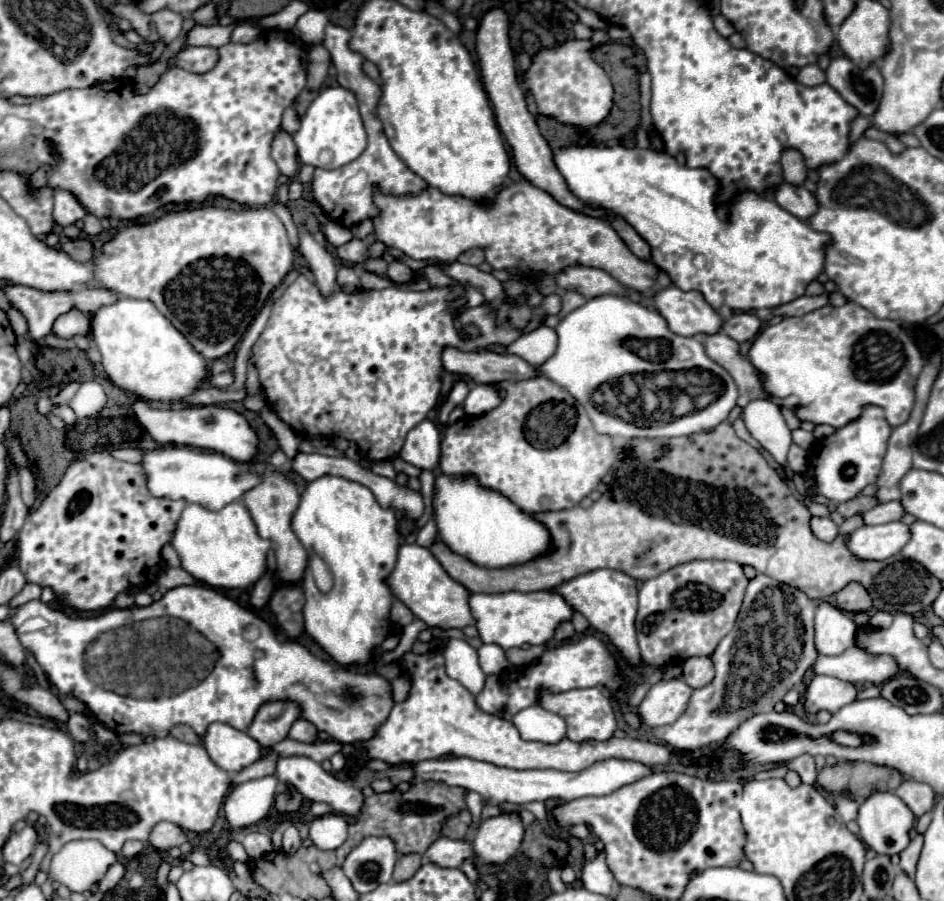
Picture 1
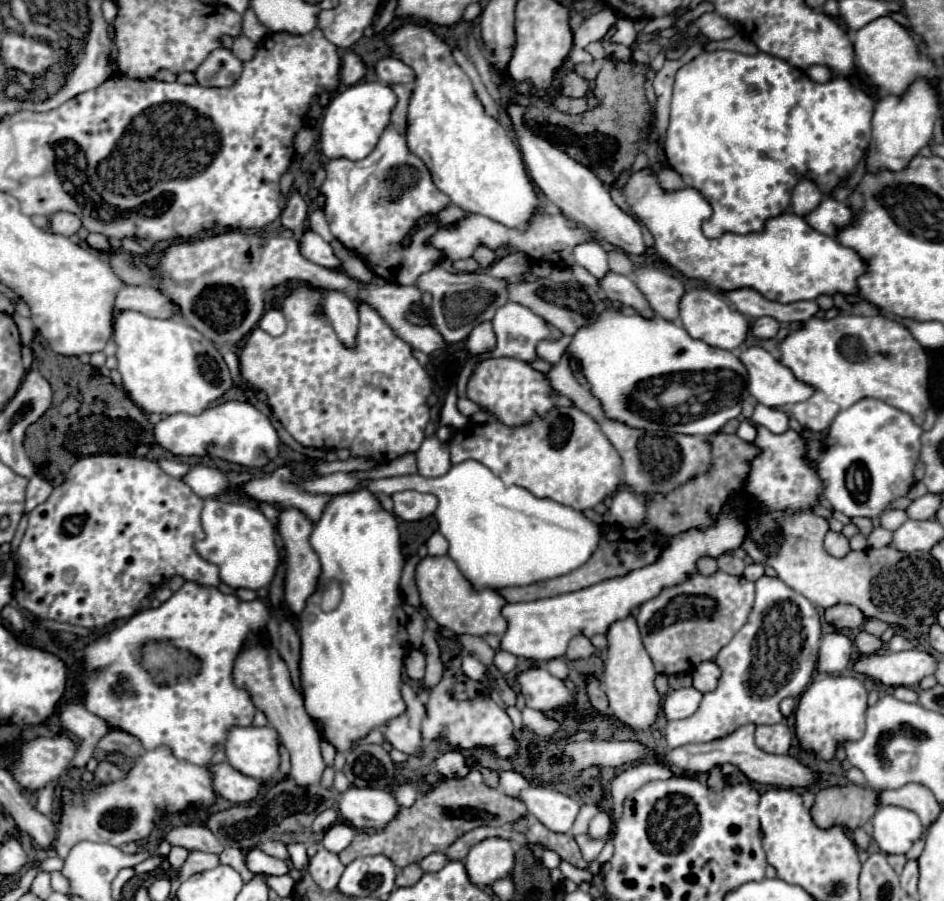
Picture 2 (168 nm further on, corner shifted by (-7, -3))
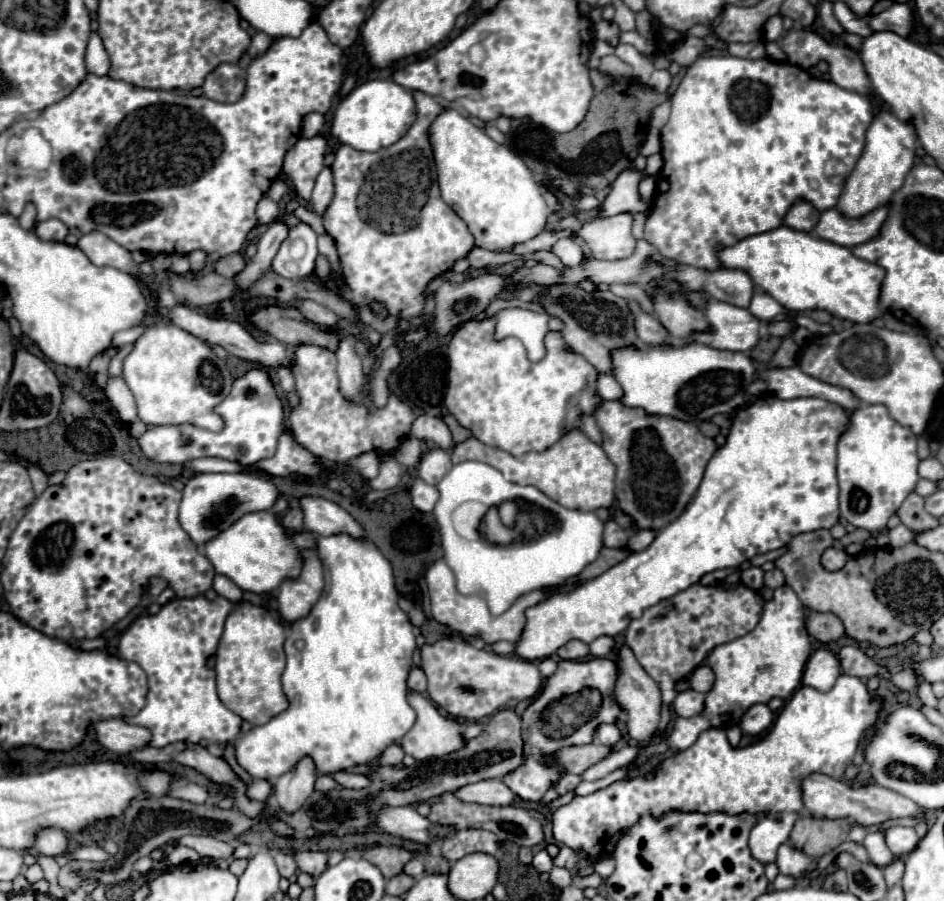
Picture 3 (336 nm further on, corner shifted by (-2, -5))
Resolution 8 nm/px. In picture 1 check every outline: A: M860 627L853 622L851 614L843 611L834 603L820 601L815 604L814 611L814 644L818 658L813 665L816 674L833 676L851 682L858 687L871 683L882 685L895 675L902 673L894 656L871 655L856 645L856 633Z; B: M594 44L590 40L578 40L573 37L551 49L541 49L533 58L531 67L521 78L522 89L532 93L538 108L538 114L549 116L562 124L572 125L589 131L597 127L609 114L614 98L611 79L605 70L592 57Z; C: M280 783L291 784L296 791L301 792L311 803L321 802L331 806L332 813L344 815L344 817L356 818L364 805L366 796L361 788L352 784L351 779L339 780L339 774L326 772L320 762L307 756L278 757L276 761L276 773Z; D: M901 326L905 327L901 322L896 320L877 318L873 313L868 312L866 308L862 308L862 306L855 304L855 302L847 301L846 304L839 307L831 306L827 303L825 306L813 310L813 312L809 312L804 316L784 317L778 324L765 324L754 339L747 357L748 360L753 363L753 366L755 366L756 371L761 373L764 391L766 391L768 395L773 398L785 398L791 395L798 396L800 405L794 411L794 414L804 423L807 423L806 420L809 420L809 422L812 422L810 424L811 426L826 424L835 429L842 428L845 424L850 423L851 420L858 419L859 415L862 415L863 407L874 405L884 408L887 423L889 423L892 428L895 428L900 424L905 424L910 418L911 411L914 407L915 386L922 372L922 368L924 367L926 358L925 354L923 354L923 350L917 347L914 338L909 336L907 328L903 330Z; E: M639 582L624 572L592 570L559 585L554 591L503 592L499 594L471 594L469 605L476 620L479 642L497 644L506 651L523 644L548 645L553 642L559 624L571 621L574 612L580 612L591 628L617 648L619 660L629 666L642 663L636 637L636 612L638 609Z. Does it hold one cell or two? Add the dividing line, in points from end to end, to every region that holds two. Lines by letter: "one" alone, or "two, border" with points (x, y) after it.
A: two, border (855, 645), (851, 645), (838, 655), (818, 655)
B: one
C: one
D: one
E: two, border (553, 591), (560, 593), (576, 610)

